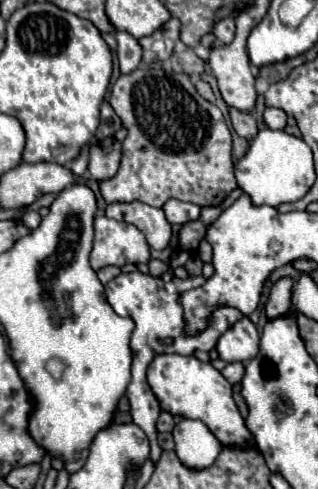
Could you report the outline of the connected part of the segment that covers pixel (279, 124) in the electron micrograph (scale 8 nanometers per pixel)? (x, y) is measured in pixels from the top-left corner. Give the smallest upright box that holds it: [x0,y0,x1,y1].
[264,107,286,129]

